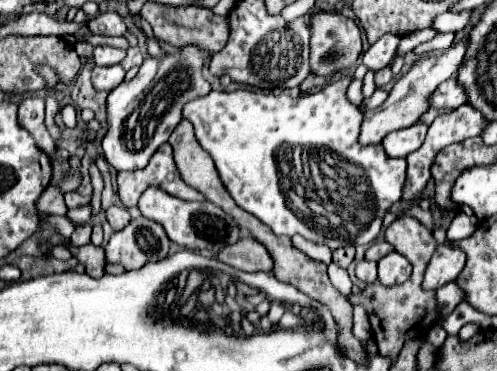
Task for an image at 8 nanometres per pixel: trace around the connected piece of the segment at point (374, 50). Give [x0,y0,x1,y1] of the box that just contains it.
[362,34,400,70]

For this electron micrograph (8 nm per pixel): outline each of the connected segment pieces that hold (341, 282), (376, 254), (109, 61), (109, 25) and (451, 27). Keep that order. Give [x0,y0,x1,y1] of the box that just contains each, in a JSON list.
[[327,263,352,296],[366,242,394,260],[94,46,126,66],[88,12,126,36],[432,10,472,32]]

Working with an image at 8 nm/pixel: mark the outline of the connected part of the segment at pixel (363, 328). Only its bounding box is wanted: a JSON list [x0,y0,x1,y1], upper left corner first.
[352,306,370,342]

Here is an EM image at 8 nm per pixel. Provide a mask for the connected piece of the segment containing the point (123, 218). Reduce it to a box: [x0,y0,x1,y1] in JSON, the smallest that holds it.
[106,206,132,230]

